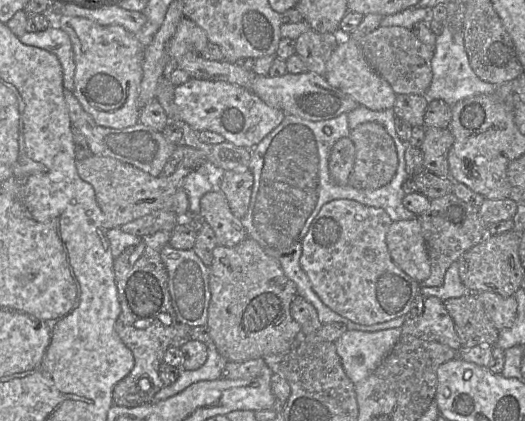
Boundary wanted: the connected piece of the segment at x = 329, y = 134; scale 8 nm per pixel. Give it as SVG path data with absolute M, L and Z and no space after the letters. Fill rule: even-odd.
M358 106L349 113L335 118L311 121L286 114L283 121L252 149L250 171L254 184L247 213L241 218L247 237L254 239L271 257L277 259L286 274L297 288L297 295L311 303L318 313L322 325L342 323L347 329L376 332L401 328L407 316L401 316L387 322L362 325L355 323L328 308L314 292L310 280L300 266L302 241L311 222L321 207L335 199L349 199L366 206L383 209L392 221L414 219L414 213L403 206L405 196L403 183L410 177L406 171L405 152L407 143L403 142L395 130L396 115L393 109L373 111ZM366 122L381 124L392 137L398 155L398 168L394 178L378 189L357 189L350 185L338 185L329 173L329 156L333 145L343 137L349 137L351 130Z

